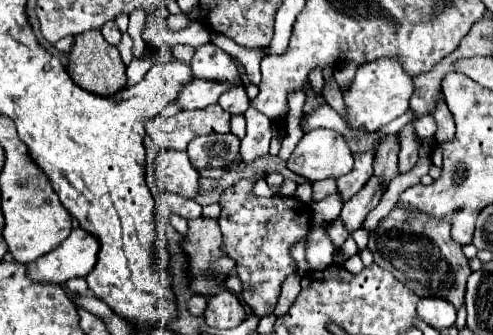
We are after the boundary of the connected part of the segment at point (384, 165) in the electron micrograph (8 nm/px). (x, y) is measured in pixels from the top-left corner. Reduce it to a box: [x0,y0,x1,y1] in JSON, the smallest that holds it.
[374,134,398,182]

